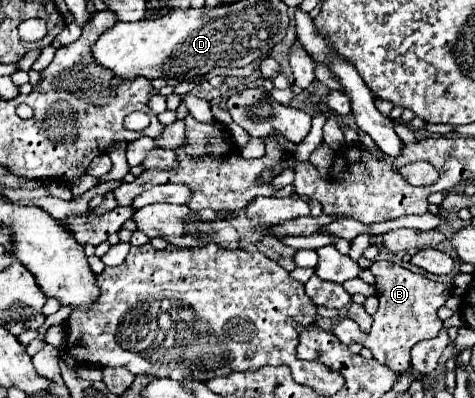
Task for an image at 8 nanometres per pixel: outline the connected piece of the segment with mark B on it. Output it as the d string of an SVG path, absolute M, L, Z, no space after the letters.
M375 260L369 270L375 276L375 288L379 290L379 310L373 316L371 332L361 334L359 326L351 318L345 316L345 318L341 318L341 322L337 322L333 326L333 334L343 344L363 340L365 342L363 346L367 346L373 352L373 358L377 362L381 362L399 374L401 370L407 370L407 366L411 364L411 354L409 354L411 348L425 338L435 338L439 334L439 330L443 328L443 320L437 316L437 310L453 294L453 284L433 282L421 274L415 274L415 272L411 272L399 264L387 262L387 260Z

